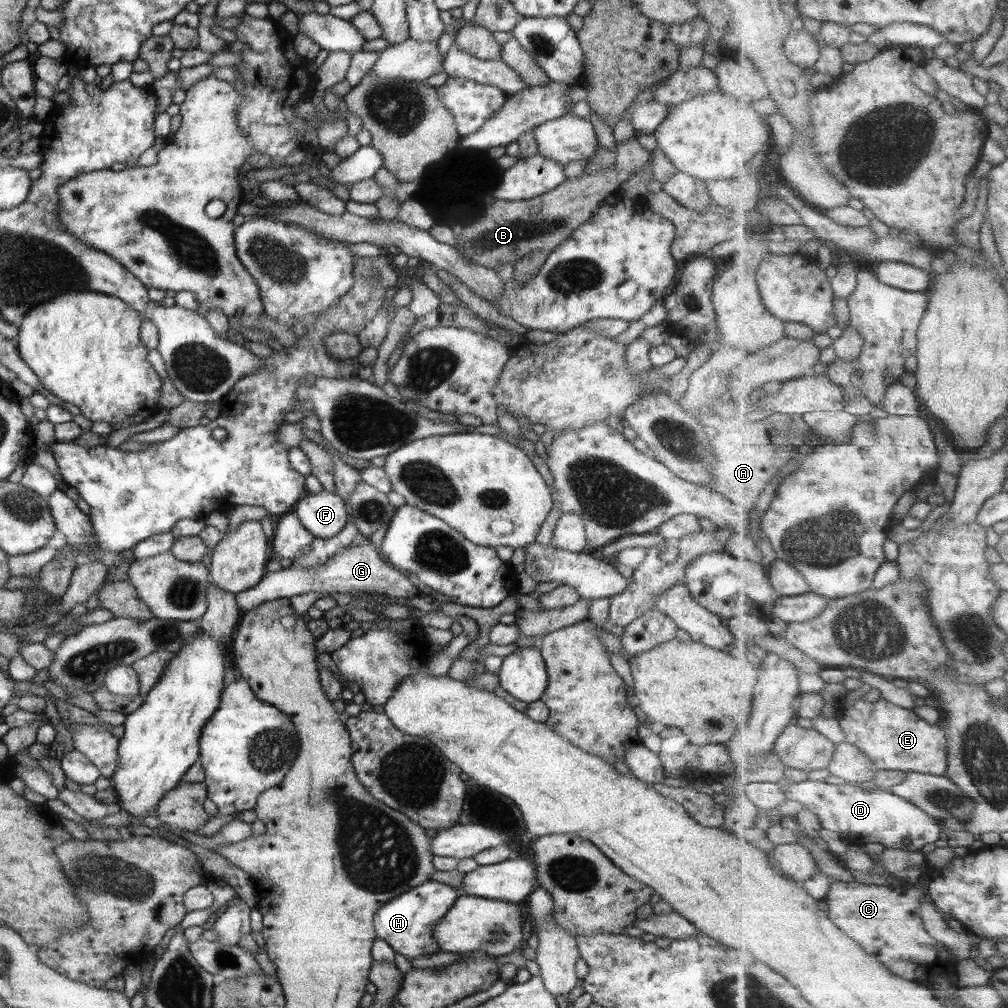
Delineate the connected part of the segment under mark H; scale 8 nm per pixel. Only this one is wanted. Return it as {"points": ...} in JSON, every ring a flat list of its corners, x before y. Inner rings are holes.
{"points":[[430,879,408,892,389,900,373,916,377,938,385,940,398,954,412,961,418,956,428,956,439,951,439,944,433,937,440,919,452,908,459,897,459,890,447,884]]}

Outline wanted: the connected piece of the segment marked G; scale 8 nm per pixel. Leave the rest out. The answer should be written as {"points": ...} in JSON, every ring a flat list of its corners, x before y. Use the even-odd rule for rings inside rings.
{"points":[[366,535,363,542,351,544,334,554,322,566,318,568,297,568,286,564,283,569,266,573,260,583,250,589,235,595,236,604,240,612,253,610,266,602,277,599,290,599,292,596,308,594,308,592,322,592,324,594,340,593,354,594,354,592,370,592,370,594,382,594,394,598,414,597,420,594,409,577,388,565,380,559,380,554,371,541,370,535]]}

